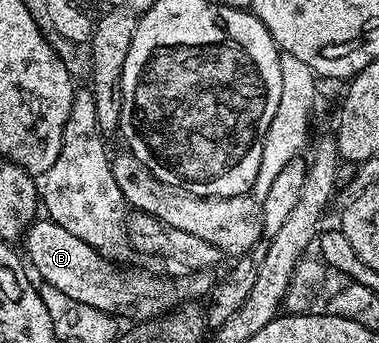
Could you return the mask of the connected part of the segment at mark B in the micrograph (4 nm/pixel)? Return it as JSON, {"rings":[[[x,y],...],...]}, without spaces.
{"rings":[[[37,218],[34,219],[33,223],[29,225],[29,228],[25,231],[25,235],[23,237],[23,245],[25,244],[25,252],[24,255],[27,257],[29,255],[28,263],[31,265],[33,263],[32,271],[36,273],[38,272],[39,275],[42,277],[40,278],[44,283],[50,284],[51,286],[55,286],[55,290],[61,290],[68,297],[77,299],[81,303],[86,303],[87,306],[94,307],[95,310],[107,312],[110,314],[120,314],[119,312],[126,312],[129,316],[137,316],[135,317],[138,321],[146,321],[153,319],[154,316],[161,316],[165,312],[169,312],[172,308],[176,308],[178,304],[182,302],[193,302],[196,301],[198,298],[197,296],[201,296],[204,294],[205,291],[208,290],[209,287],[212,289],[215,284],[215,277],[213,278],[213,272],[206,270],[206,271],[190,271],[188,274],[181,274],[183,276],[179,277],[178,280],[168,280],[165,276],[152,276],[149,272],[132,272],[129,268],[121,268],[125,266],[118,266],[114,261],[104,257],[101,255],[100,252],[96,252],[94,248],[91,246],[87,246],[87,242],[83,242],[79,238],[75,238],[75,234],[71,234],[71,230],[63,230],[63,226],[59,226],[53,220],[48,218]]]}

